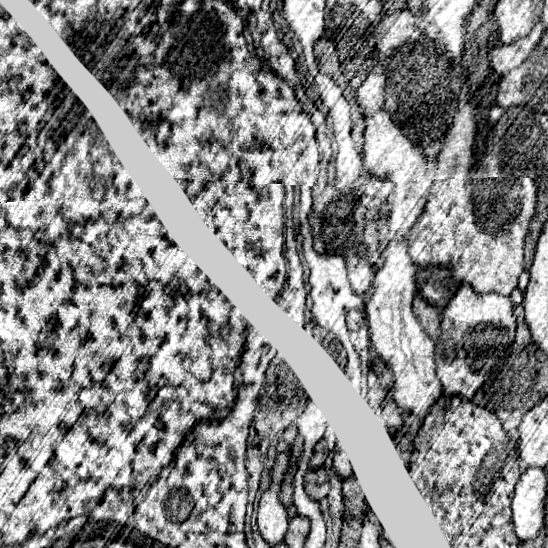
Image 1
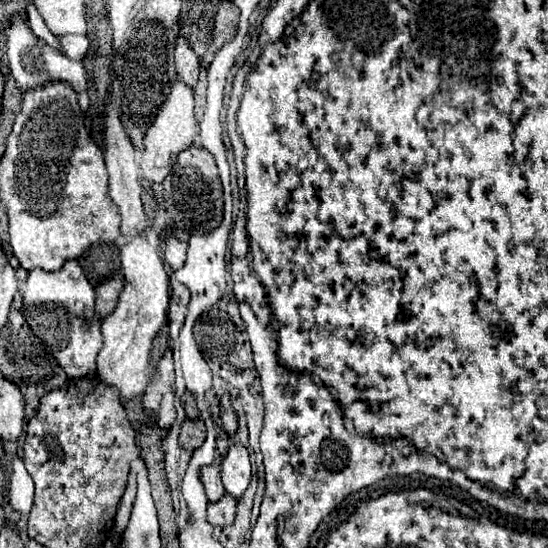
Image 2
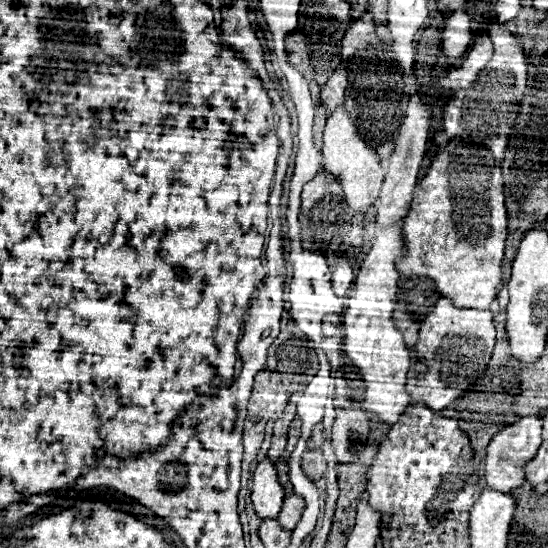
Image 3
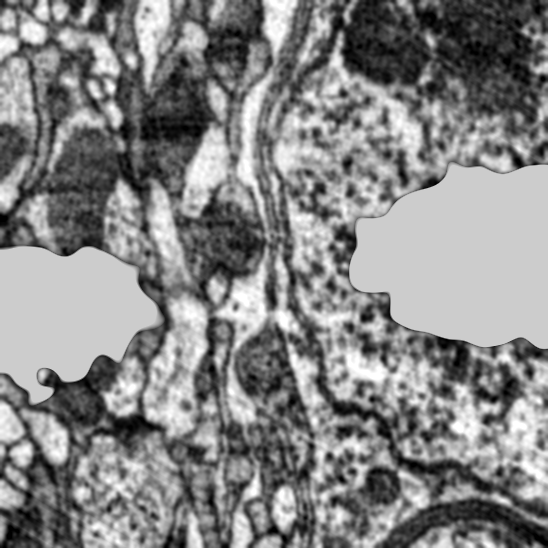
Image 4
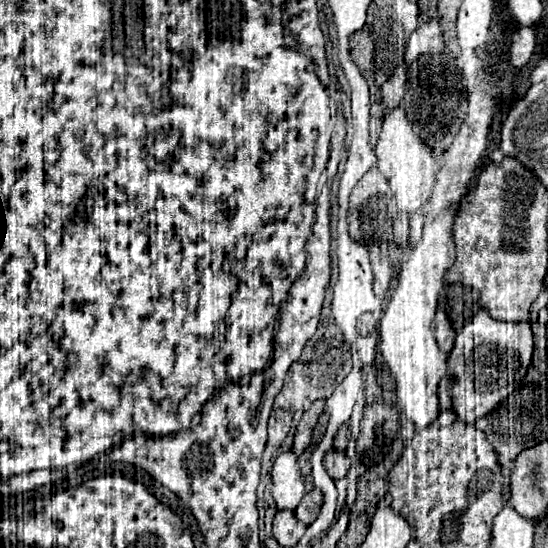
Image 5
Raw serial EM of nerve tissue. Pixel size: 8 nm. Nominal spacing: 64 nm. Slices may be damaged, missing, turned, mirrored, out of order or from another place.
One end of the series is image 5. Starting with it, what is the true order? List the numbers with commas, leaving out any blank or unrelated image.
5, 3, 1, 2, 4

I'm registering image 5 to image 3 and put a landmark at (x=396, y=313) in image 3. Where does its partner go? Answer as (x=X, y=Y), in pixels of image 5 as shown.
(x=431, y=321)

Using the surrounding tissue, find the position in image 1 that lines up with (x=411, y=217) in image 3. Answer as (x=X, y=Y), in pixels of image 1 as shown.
(x=430, y=205)

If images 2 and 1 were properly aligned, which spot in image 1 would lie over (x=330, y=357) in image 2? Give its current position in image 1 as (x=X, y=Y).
(x=180, y=408)

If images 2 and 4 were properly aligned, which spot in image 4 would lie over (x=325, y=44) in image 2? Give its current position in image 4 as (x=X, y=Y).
(x=354, y=72)

